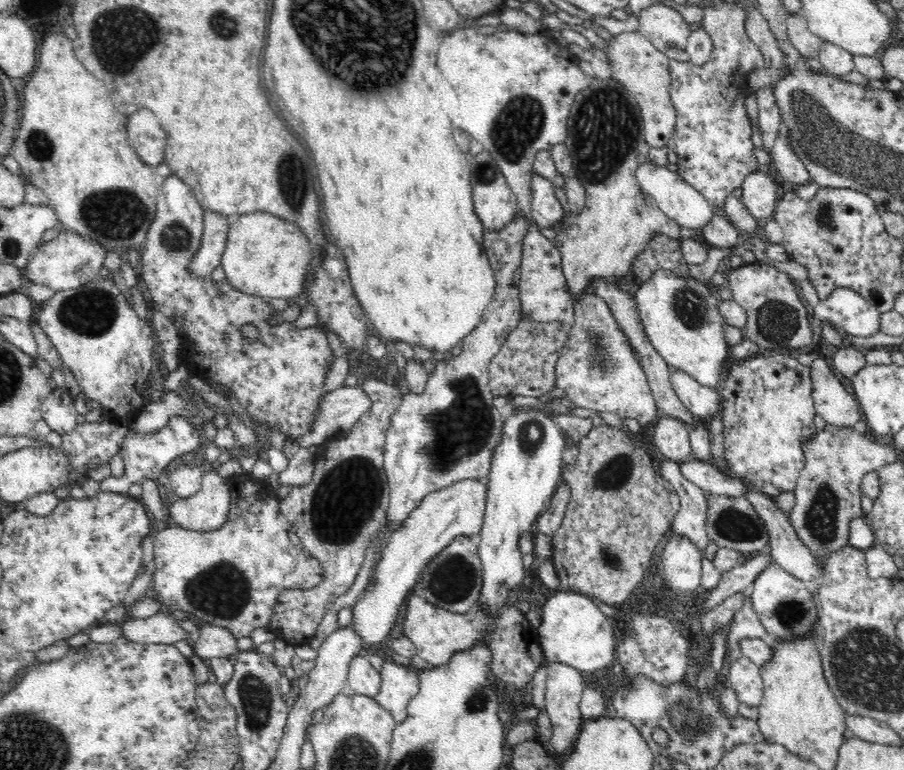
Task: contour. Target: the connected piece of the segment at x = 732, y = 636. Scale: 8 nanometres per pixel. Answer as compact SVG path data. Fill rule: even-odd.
M747 594L743 605L736 610L736 614L730 620L727 644L731 662L743 656L740 640L744 640L744 638L760 639L764 634L766 634L765 626L756 615L756 611L752 607L752 600Z

